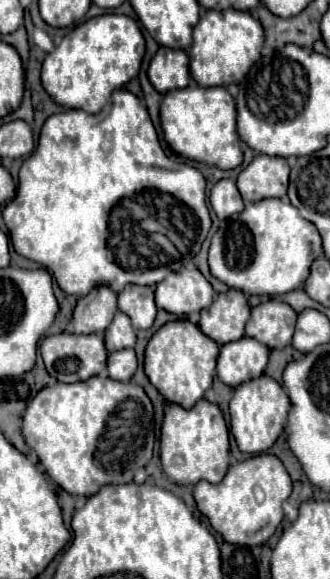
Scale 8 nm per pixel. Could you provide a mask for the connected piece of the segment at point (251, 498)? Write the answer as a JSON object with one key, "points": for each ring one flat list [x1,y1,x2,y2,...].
{"points":[[261,453,231,465,223,481,217,485,199,481,193,495,197,501,197,509,209,519,211,527,221,533,227,543,263,545,279,527,283,519,281,503,291,495,291,489,291,477,279,457]]}

